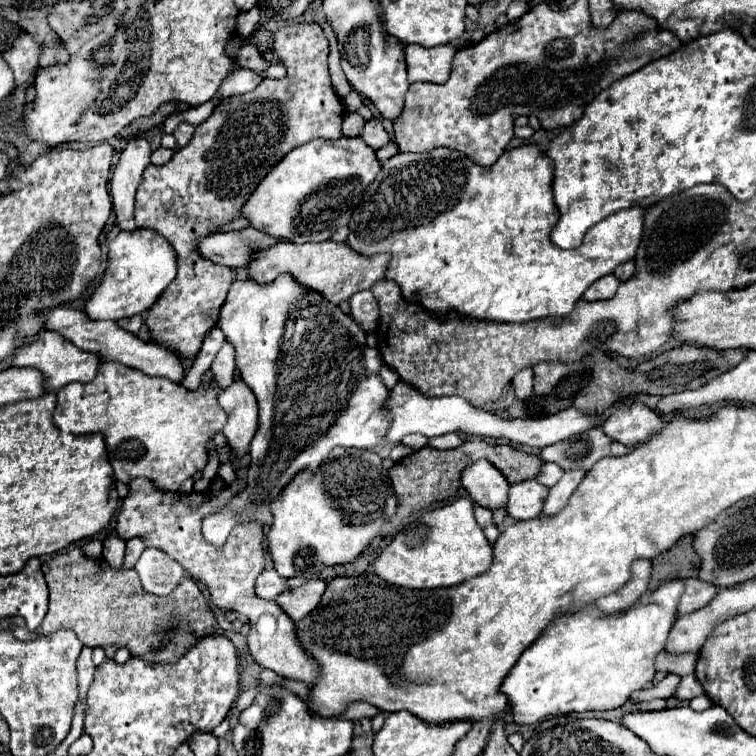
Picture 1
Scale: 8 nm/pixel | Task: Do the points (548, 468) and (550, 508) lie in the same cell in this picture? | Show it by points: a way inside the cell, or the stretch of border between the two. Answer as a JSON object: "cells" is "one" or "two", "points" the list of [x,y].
{"cells":"two","points":[[549,489],[552,488],[552,486],[555,486],[562,479],[562,476],[565,474],[565,471]]}

